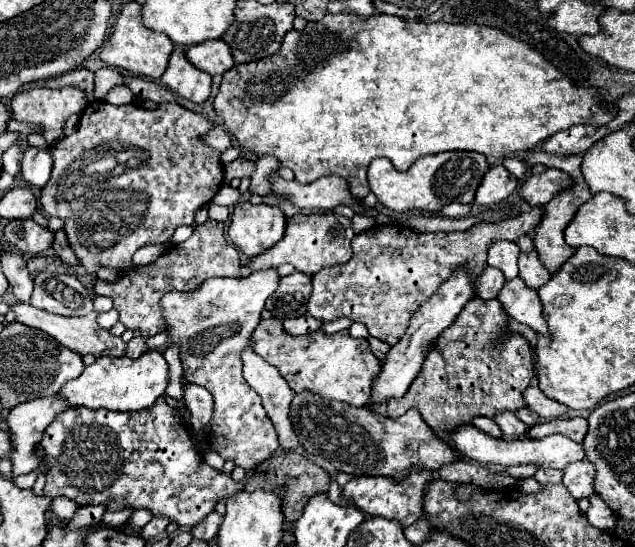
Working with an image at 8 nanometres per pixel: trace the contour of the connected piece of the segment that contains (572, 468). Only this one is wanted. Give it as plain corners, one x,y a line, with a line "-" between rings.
584,459
584,461
570,463
564,469
562,483
568,487
568,491
572,493
574,499
582,499
582,497
590,497
594,493
594,475
596,475
594,465
588,459

